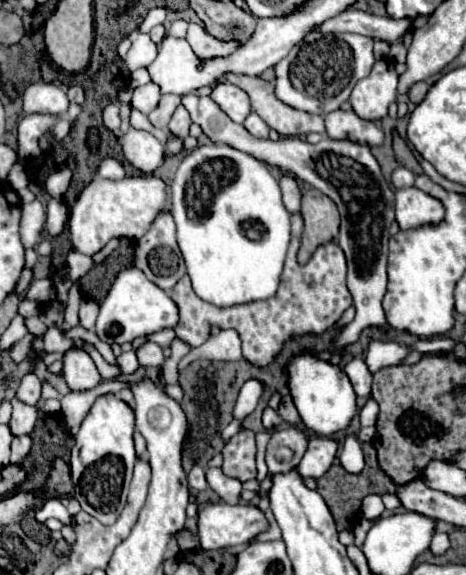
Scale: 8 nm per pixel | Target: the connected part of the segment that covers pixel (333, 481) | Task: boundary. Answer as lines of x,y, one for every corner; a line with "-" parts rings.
371,443
363,445
363,453
365,453
365,469
359,475
347,473
341,465
333,465
321,479
317,479
317,491
321,493
321,497
329,505
329,509
331,509
331,513
335,517
335,523
337,523
337,531
353,529
355,523
353,523
351,515
359,515
359,511
361,511
361,499
367,493
389,493
393,487
397,489
397,485
391,483
389,475
385,475
385,471
381,471
381,467
377,463
377,451
373,451

